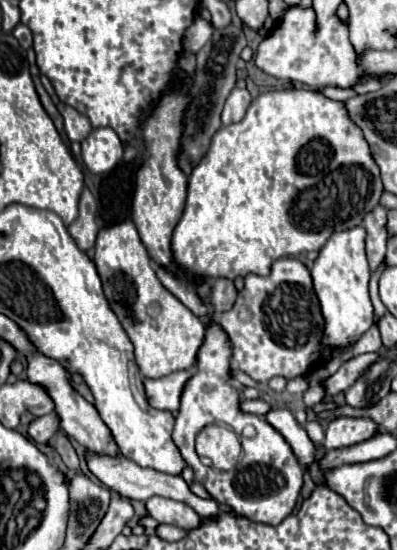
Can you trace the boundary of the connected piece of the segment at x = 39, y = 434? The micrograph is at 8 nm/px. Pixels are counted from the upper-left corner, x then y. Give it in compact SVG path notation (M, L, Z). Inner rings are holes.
M56 413L36 417L28 427L30 439L34 439L38 445L54 439L58 435L58 431L60 431L60 419L58 419Z

